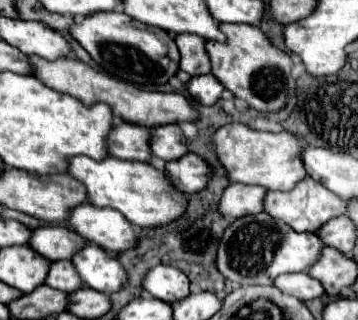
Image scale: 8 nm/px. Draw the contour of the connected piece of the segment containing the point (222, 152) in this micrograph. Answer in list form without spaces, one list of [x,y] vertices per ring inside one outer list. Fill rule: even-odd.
[[[228,123],[212,135],[212,143],[214,143],[214,153],[222,163],[222,167],[226,169],[228,179],[232,183],[260,185],[268,187],[270,191],[290,191],[300,179],[306,177],[304,163],[298,155],[302,143],[286,131],[264,133],[264,131],[254,131],[242,123]]]

